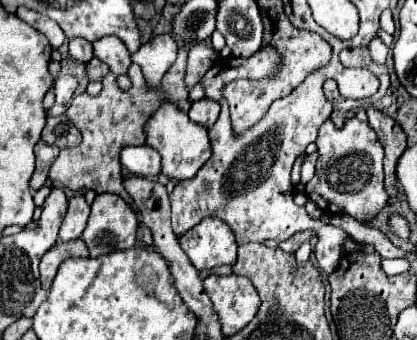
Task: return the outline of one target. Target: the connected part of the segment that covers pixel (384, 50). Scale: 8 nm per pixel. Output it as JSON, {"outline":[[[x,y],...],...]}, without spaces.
{"outline":[[[375,37],[375,39],[369,43],[369,51],[371,51],[371,59],[373,59],[375,63],[383,65],[383,63],[385,63],[385,59],[387,59],[389,47],[387,47],[379,37]]]}

